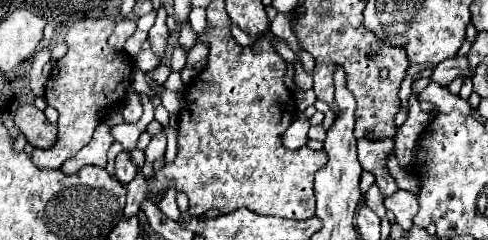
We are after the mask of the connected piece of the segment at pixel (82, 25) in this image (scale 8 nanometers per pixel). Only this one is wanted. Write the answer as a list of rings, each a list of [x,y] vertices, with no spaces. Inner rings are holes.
[[[81,19],[71,25],[65,43],[69,47],[67,55],[59,59],[49,75],[45,85],[45,99],[59,113],[59,141],[53,149],[35,149],[33,161],[39,169],[59,169],[63,161],[77,155],[83,145],[87,145],[93,137],[97,123],[107,107],[121,103],[125,91],[131,83],[133,73],[133,57],[125,51],[113,51],[107,45],[107,37],[115,27],[113,19]]]

